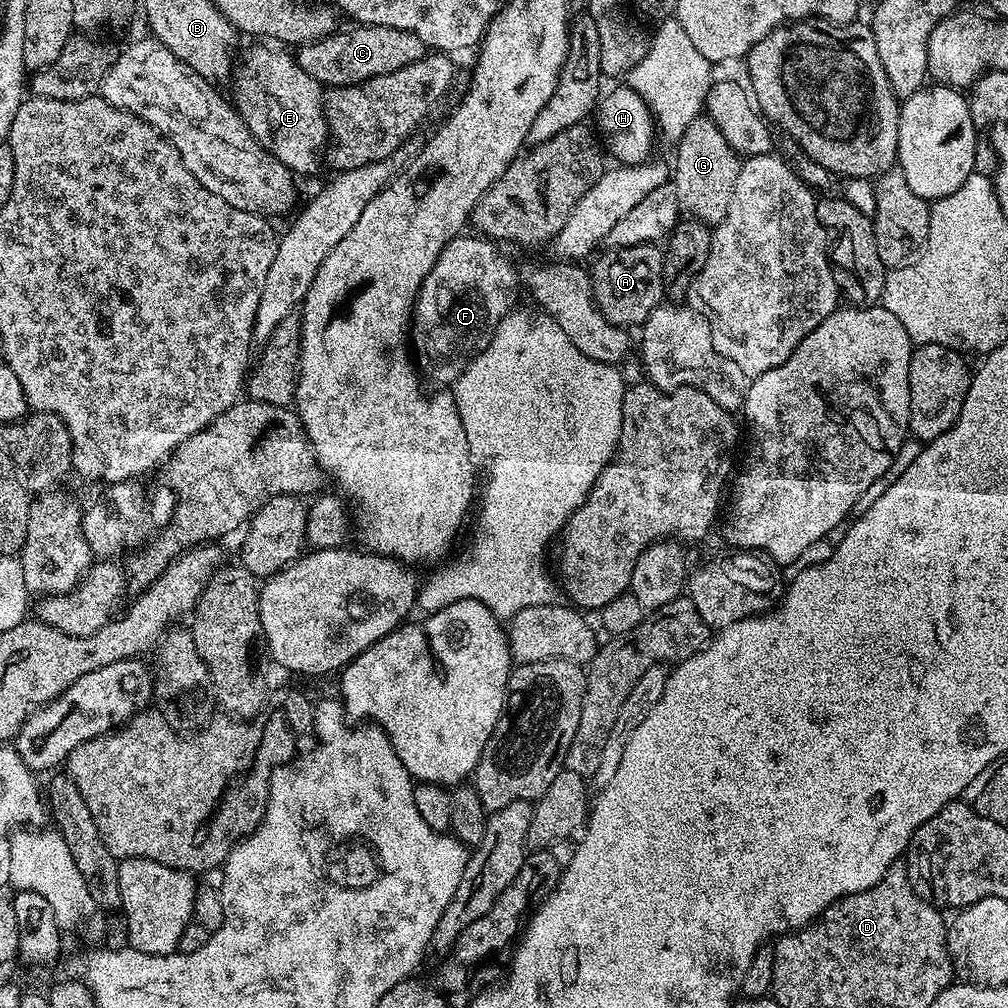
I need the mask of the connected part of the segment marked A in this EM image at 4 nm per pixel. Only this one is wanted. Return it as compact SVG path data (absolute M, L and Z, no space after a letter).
M656 244L609 247L607 251L601 251L595 257L596 265L591 265L590 268L592 293L596 304L604 317L619 328L632 330L635 324L636 327L643 326L648 315L666 296L663 251Z

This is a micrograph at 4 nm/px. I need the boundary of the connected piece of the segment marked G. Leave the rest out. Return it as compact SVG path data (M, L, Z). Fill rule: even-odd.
M704 114L697 116L694 122L690 122L690 126L686 126L682 138L675 141L674 148L676 148L674 183L681 213L694 220L703 220L709 226L720 224L722 218L726 218L726 210L730 210L730 197L734 195L734 182L738 182L741 157L731 148L729 142L726 142L715 122Z

